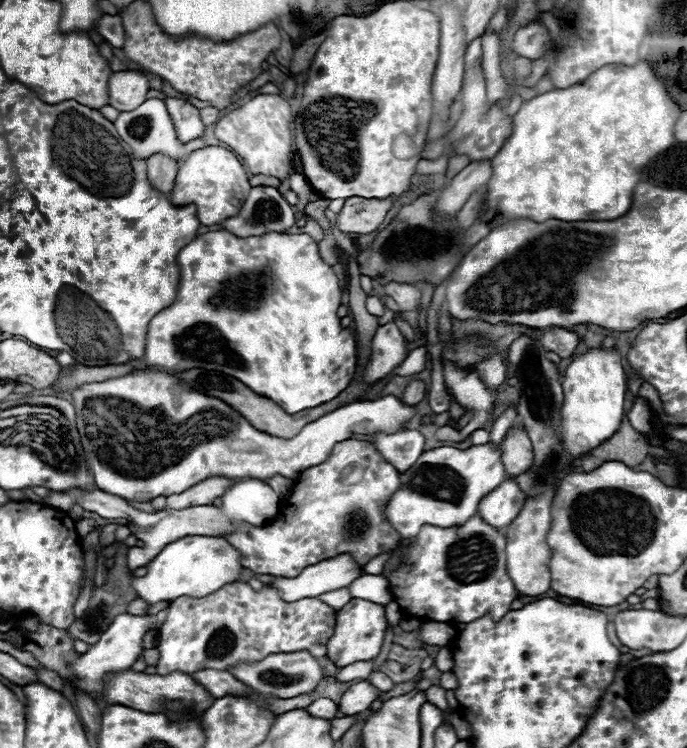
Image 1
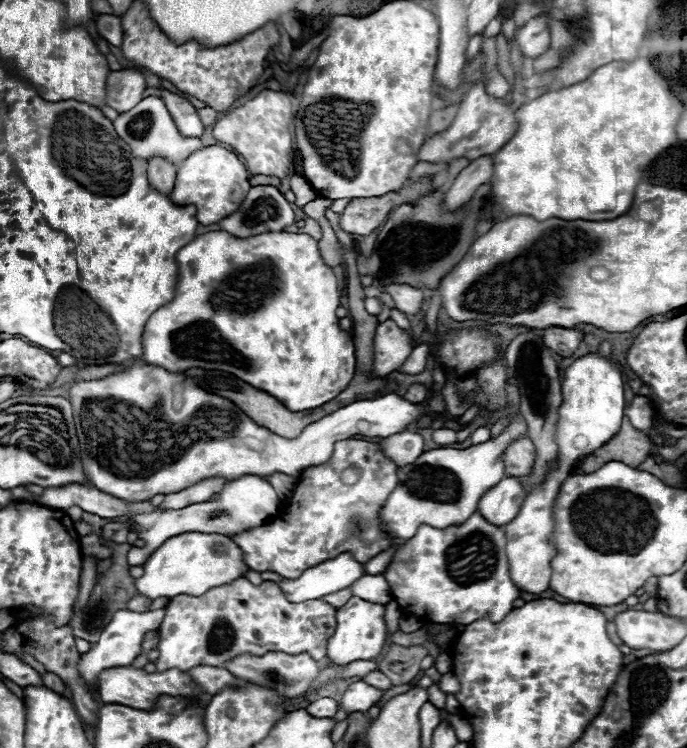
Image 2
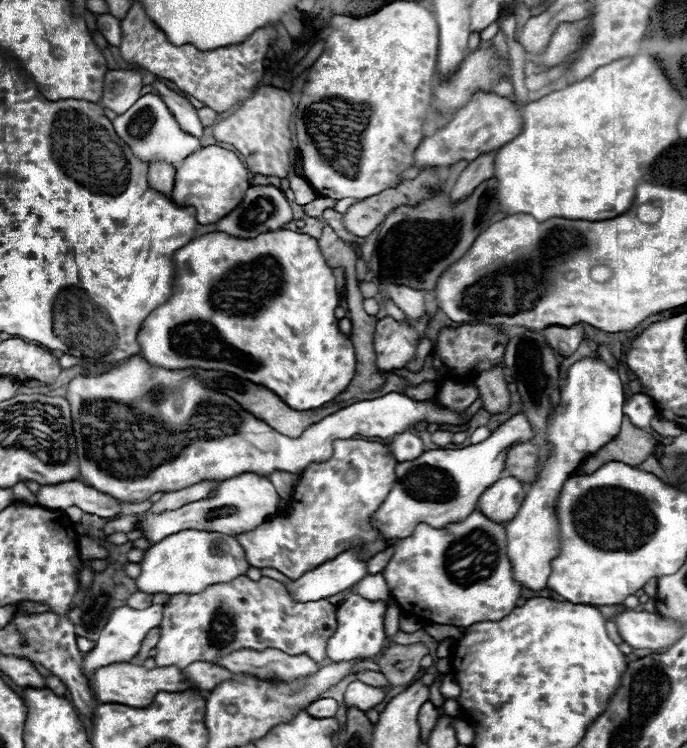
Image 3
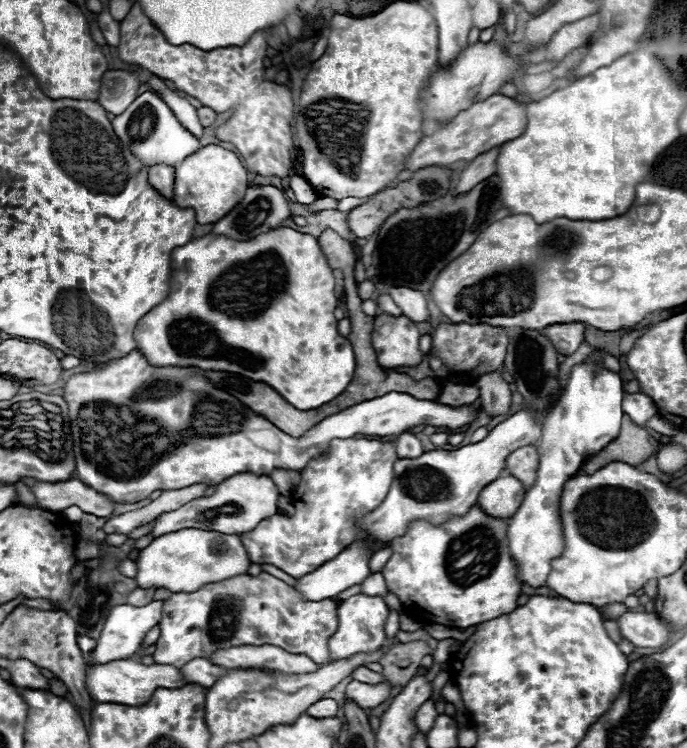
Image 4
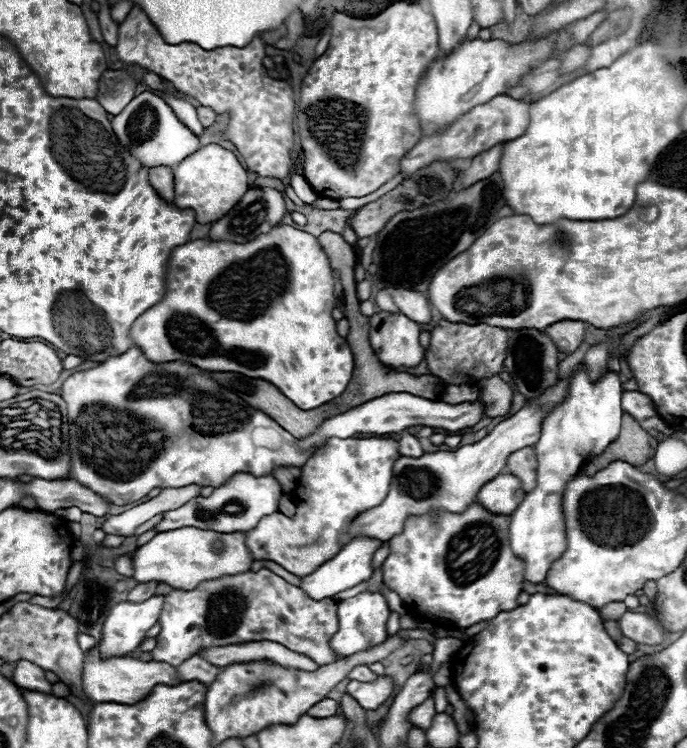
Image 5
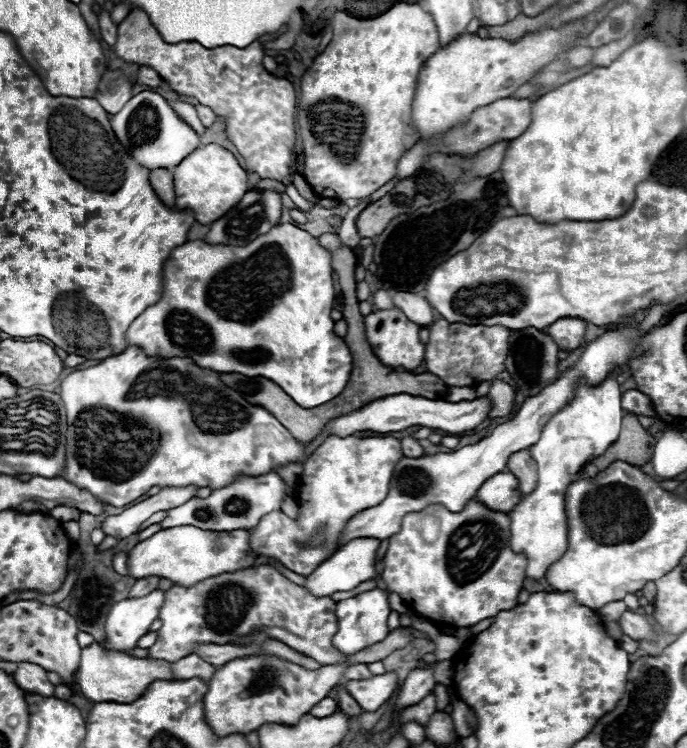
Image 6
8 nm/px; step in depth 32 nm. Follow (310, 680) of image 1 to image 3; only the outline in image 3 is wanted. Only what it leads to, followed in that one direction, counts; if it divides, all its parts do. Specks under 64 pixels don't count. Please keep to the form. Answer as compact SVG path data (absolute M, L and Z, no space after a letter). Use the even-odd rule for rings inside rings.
M250 648L236 650L232 654L222 656L218 664L228 668L230 672L248 672L260 678L280 678L280 680L310 676L312 672L320 670L320 666L310 656L306 654L292 656L278 648L266 648L262 652Z

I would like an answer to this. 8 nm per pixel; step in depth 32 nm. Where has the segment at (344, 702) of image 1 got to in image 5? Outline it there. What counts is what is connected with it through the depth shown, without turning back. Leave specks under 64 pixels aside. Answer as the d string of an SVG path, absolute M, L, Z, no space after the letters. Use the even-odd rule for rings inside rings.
M378 676L374 682L358 682L350 680L346 686L346 692L364 708L364 710L376 710L380 704L384 704L394 690L394 680L390 676Z

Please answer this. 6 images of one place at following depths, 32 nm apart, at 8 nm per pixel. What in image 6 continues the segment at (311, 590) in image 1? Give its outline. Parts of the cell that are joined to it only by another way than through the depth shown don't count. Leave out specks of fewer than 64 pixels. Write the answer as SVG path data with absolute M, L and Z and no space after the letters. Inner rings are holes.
M354 538L346 546L342 546L338 552L334 552L330 558L326 558L306 580L306 588L314 596L330 596L332 592L348 592L356 588L358 584L376 578L376 552L378 552L380 540L376 538Z

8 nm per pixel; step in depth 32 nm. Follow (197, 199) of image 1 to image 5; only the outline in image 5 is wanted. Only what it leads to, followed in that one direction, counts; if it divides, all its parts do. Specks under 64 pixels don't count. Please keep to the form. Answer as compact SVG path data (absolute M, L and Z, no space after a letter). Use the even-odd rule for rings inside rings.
M208 144L200 146L188 158L184 158L174 168L174 206L178 208L192 208L196 214L196 222L212 224L220 220L228 210L232 210L248 190L248 172L242 168L234 152L218 146Z

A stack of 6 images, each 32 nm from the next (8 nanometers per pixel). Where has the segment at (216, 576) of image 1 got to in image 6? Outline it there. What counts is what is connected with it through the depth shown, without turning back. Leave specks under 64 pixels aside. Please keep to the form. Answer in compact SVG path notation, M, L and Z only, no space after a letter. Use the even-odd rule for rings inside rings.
M176 526L156 532L154 536L138 542L128 552L128 572L134 578L140 576L162 576L170 578L174 584L192 586L208 576L218 576L220 572L234 572L236 568L248 568L254 562L254 550L250 546L250 530L214 532L200 530L196 526Z

